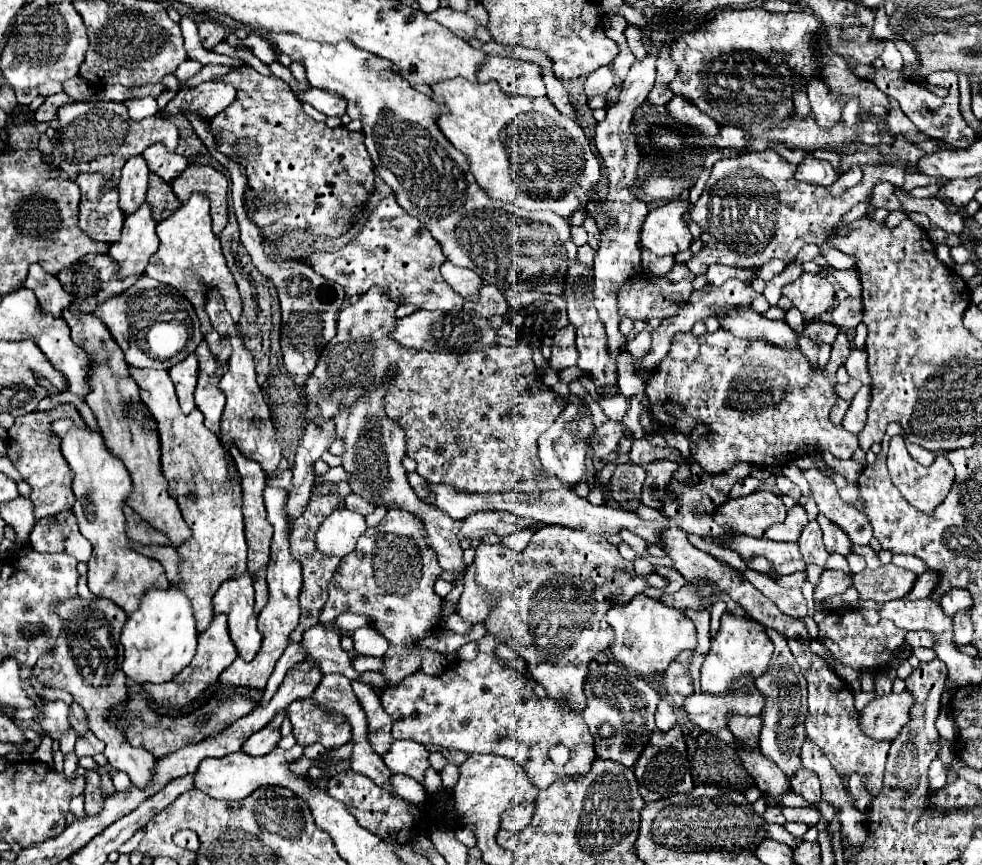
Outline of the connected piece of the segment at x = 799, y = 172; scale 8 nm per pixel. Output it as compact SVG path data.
M804 158L794 174L796 180L800 182L808 182L814 186L830 186L836 178L838 172L830 166L830 162L826 160L818 160L818 158Z

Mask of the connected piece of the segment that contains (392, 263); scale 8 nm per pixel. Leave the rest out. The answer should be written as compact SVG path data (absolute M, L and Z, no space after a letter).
M394 194L380 200L352 242L336 252L318 250L302 258L304 264L326 280L340 284L346 296L362 296L376 286L390 292L390 298L398 304L404 300L404 304L416 304L426 310L462 310L464 298L460 298L460 294L456 294L440 274L444 260L446 256L440 242L430 236L418 218L400 208Z

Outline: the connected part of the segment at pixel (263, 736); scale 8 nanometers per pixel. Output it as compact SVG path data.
M284 712L278 714L268 726L264 726L264 730L252 734L244 742L242 752L250 754L250 756L266 756L266 754L270 754L276 748L276 744L280 742L280 738L282 738L280 736L280 724L282 724L282 720L284 720Z

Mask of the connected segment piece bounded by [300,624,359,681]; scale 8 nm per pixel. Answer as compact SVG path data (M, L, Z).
M316 624L306 630L300 644L308 654L306 660L314 662L322 674L342 674L350 681L358 679L359 673L352 666L352 652L340 648L338 632L332 624Z

